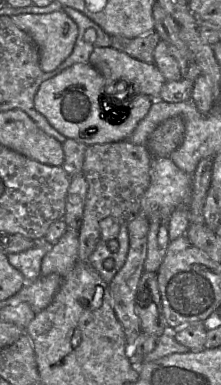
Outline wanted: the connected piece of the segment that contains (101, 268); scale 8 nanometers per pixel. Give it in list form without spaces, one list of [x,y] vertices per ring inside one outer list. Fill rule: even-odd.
[[[126,224],[120,226],[116,239],[104,243],[100,237],[95,250],[89,257],[89,263],[107,285],[124,265],[128,249],[129,235]]]

